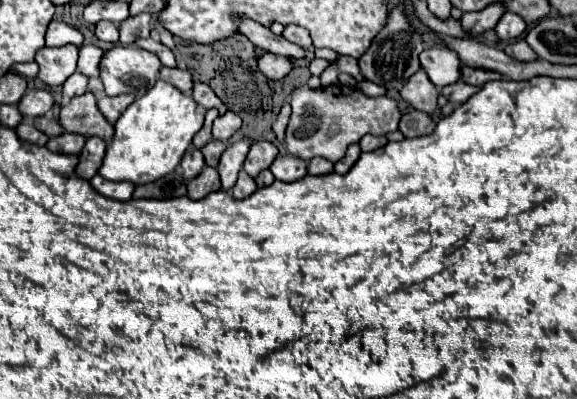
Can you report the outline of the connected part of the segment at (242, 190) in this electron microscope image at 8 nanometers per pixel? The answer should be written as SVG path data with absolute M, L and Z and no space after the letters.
M242 170L240 176L238 176L238 182L236 182L234 188L232 188L234 198L246 198L246 196L250 196L254 190L256 190L256 182L254 182L254 178L250 178L250 176Z

